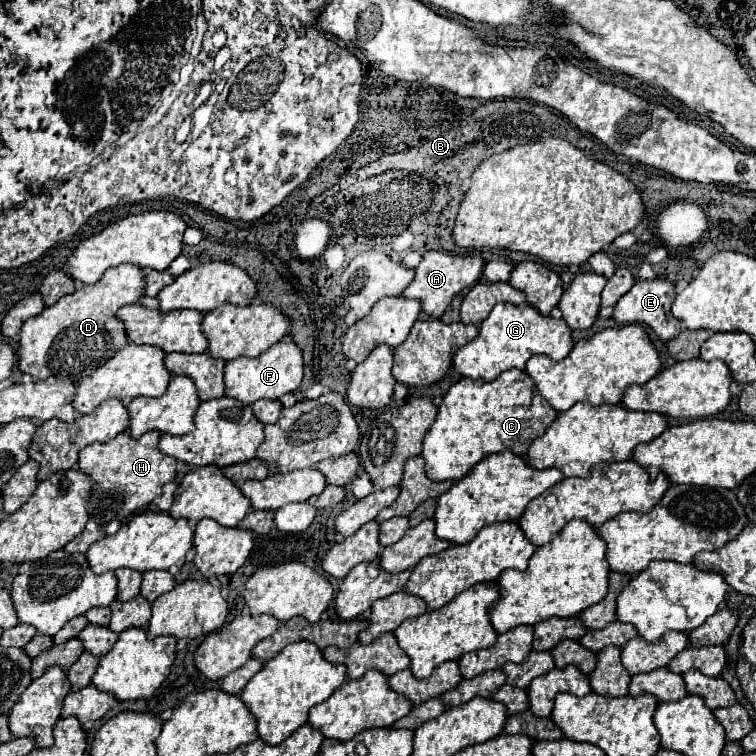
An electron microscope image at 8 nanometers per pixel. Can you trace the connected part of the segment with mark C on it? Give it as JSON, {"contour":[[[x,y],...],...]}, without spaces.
{"contour":[[[509,369],[487,383],[463,377],[449,387],[437,409],[435,423],[423,437],[425,473],[431,481],[459,481],[491,453],[509,449],[513,455],[523,457],[541,431],[553,423],[555,415],[557,411],[539,395],[525,371]]]}

